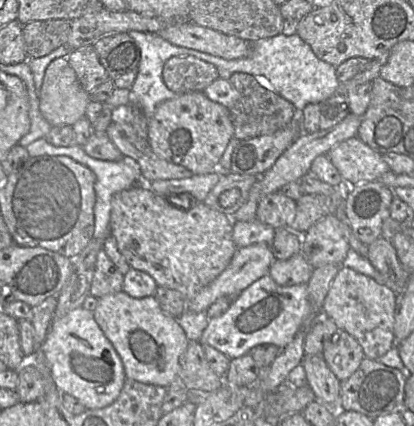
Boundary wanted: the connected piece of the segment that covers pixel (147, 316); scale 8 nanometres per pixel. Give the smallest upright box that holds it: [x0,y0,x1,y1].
[95,291,188,387]

